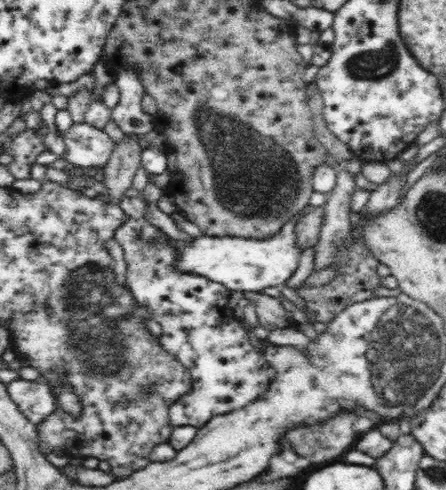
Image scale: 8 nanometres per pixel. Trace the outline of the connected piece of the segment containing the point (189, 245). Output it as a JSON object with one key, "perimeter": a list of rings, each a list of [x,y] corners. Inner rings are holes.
{"perimeter":[[[307,205],[294,218],[288,220],[273,237],[264,240],[236,238],[235,236],[206,236],[192,239],[190,242],[171,240],[175,254],[175,268],[180,272],[189,272],[203,276],[212,282],[223,284],[229,291],[257,292],[264,288],[274,288],[284,284],[296,272],[298,256],[302,249],[296,243],[295,225],[297,220],[314,210]]]}

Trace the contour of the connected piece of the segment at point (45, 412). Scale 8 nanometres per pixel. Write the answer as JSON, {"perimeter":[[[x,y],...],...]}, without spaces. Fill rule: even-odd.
{"perimeter":[[[12,380],[6,384],[6,390],[20,412],[34,425],[42,424],[58,406],[52,387],[40,380]]]}

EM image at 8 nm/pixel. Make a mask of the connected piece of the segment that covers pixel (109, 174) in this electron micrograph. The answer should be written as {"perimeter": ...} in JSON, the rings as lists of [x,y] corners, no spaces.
{"perimeter":[[[124,135],[123,140],[114,145],[108,162],[103,166],[103,183],[108,194],[120,202],[124,193],[132,188],[136,170],[141,166],[141,147],[134,135]]]}

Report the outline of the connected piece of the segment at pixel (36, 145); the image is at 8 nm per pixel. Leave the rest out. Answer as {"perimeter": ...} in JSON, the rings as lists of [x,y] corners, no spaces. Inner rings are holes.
{"perimeter":[[[14,134],[3,145],[3,152],[10,154],[14,161],[10,164],[12,176],[16,179],[30,178],[30,166],[36,162],[38,154],[47,148],[40,134]]]}

